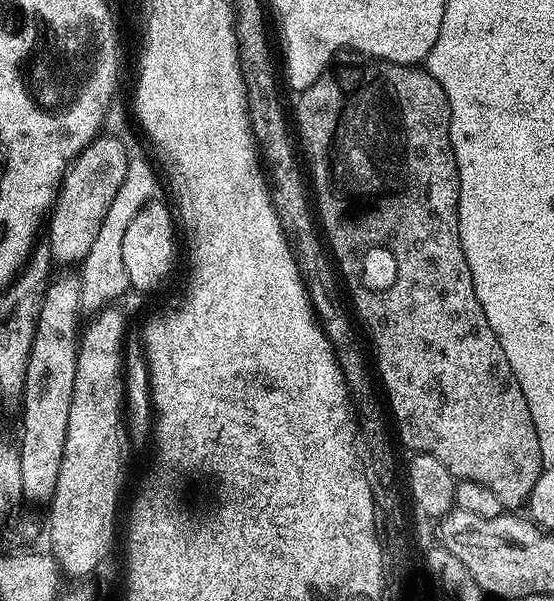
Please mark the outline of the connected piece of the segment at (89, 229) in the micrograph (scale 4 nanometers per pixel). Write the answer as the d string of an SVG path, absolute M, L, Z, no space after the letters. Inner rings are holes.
M99 134L82 149L70 168L67 169L63 177L62 186L58 190L58 197L54 202L48 217L48 244L54 257L62 264L80 263L86 257L88 251L92 249L92 242L96 239L100 226L104 223L104 218L108 215L108 209L112 205L112 200L116 197L116 191L120 189L120 184L124 181L127 163L130 158L130 151L127 151L126 144L121 138Z

